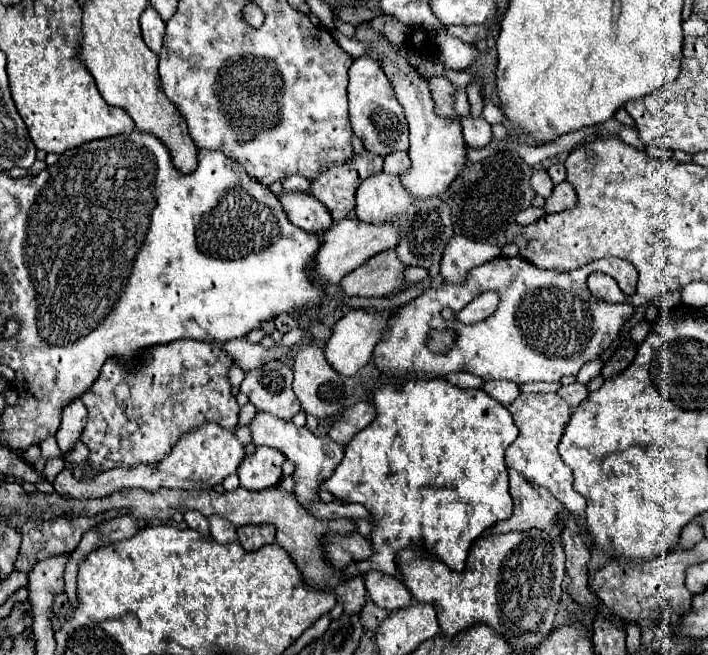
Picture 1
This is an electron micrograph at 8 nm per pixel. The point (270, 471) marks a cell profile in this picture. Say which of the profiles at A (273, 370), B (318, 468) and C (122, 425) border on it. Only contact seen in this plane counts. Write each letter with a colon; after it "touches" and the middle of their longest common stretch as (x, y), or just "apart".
A: apart
B: touches (274, 448)
C: apart

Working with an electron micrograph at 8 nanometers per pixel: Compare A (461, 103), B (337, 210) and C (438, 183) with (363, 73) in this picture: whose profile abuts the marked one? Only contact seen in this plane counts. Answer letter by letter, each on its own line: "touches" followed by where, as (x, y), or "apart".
A: apart
B: touches (374, 153)
C: touches (400, 106)

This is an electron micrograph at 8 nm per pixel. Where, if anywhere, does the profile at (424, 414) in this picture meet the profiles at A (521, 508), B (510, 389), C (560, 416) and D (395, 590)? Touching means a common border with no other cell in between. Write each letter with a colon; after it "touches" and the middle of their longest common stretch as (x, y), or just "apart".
A: touches (511, 499)
B: touches (493, 398)
C: touches (515, 438)
D: touches (380, 572)

